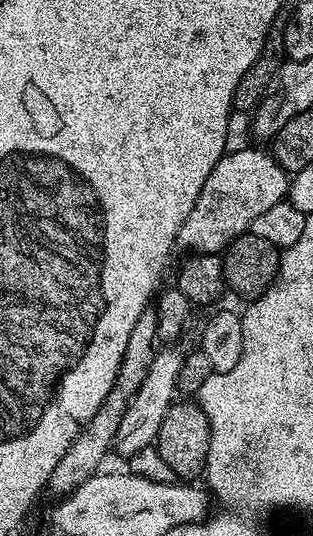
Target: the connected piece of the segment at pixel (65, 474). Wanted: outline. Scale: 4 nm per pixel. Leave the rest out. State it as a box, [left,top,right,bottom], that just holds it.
[49,308,158,496]

